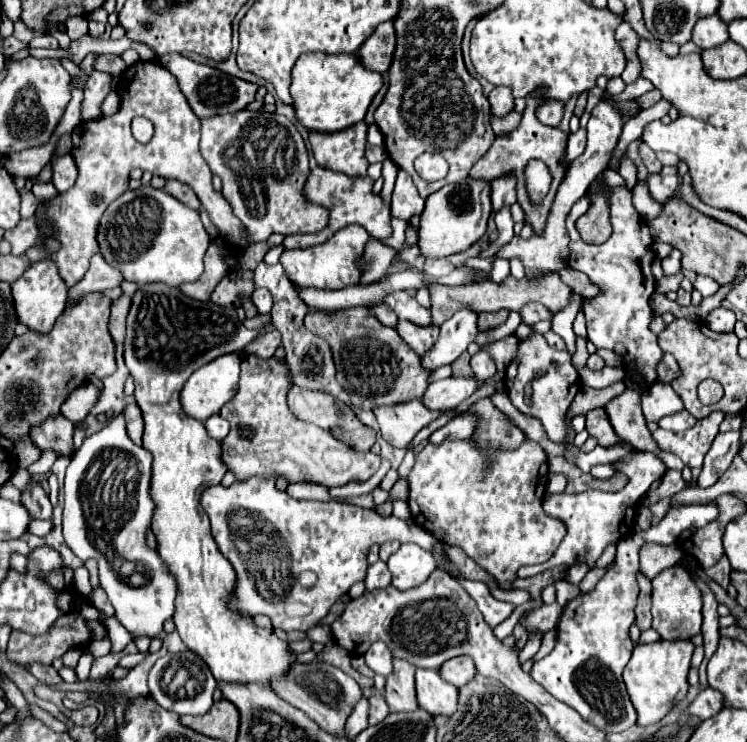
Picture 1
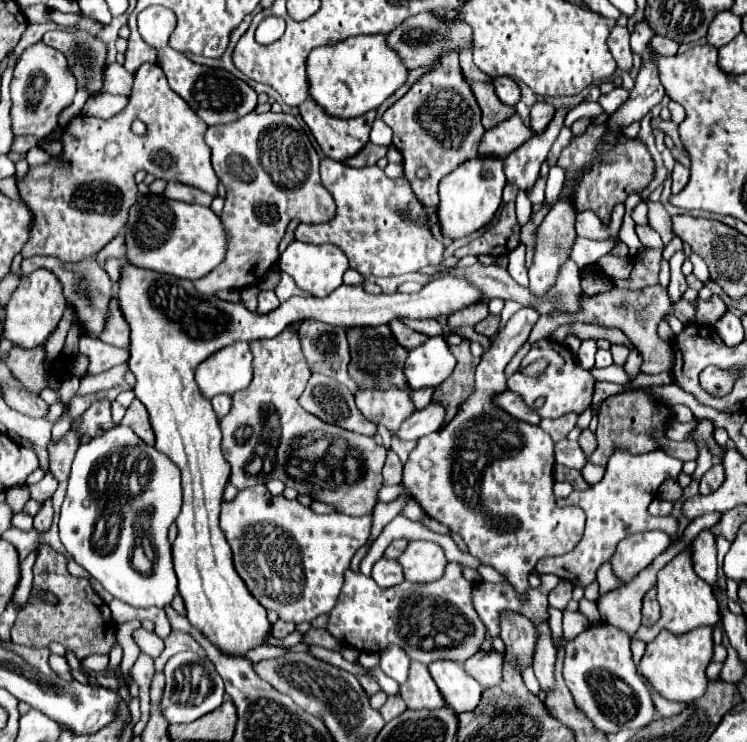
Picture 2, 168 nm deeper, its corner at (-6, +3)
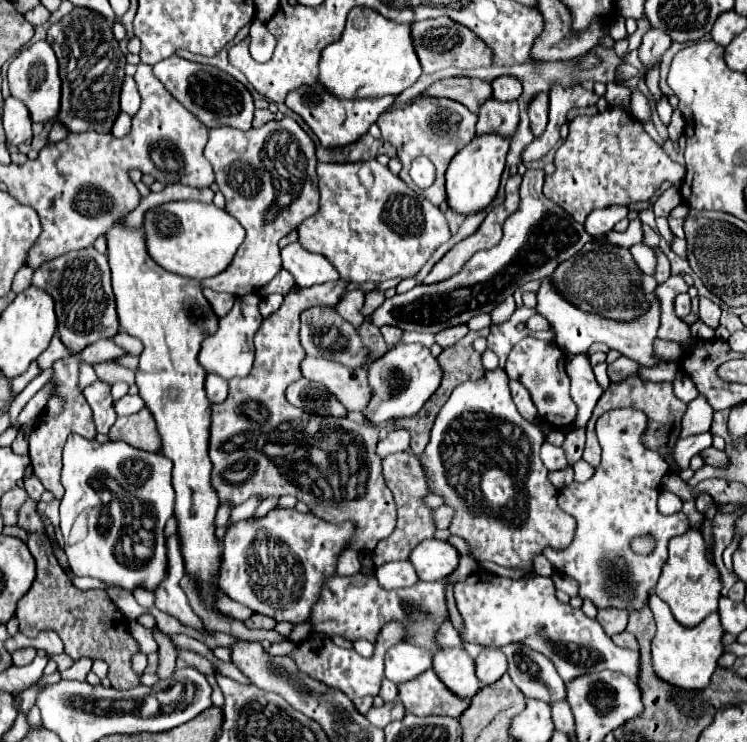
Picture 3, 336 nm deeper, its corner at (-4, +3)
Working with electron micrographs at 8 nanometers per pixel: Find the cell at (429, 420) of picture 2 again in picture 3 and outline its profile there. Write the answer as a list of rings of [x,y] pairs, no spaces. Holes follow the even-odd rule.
[[[399,428],[399,430],[389,430],[387,438],[379,440],[377,444],[377,454],[381,458],[393,454],[393,452],[403,452],[409,448],[409,440],[411,440],[411,432],[407,428]]]

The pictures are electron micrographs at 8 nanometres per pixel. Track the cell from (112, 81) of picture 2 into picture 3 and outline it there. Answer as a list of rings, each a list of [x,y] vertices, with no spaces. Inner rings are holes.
[[[125,76],[119,104],[121,104],[121,110],[127,112],[129,116],[133,116],[137,112],[137,108],[139,108],[139,92],[137,92],[135,80],[131,76]]]

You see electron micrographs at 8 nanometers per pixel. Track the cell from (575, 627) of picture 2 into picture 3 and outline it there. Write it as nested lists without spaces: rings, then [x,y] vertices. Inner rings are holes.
[[[655,592],[649,594],[649,608],[657,622],[657,634],[651,644],[651,662],[653,662],[655,674],[663,682],[669,682],[685,690],[705,688],[709,684],[711,674],[717,668],[717,658],[723,654],[723,644],[721,644],[723,628],[721,628],[717,612],[709,614],[699,626],[685,628],[673,618],[669,606]]]

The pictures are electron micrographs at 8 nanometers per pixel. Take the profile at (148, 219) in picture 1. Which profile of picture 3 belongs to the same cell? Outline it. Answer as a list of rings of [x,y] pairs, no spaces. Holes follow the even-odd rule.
[[[167,202],[147,210],[143,220],[147,254],[153,262],[173,274],[203,280],[223,272],[245,238],[241,224],[215,204]]]

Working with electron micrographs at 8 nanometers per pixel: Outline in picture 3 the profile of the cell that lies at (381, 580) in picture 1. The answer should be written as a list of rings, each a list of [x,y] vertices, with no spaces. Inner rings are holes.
[[[407,560],[405,562],[387,562],[375,568],[375,576],[379,580],[379,586],[385,590],[413,586],[419,580],[413,566]]]

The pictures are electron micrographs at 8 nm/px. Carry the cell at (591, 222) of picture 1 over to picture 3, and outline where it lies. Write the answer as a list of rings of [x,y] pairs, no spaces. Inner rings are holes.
[[[617,108],[595,116],[577,116],[569,122],[569,136],[557,148],[553,164],[555,172],[545,176],[543,194],[577,222],[583,222],[595,208],[645,202],[655,196],[665,180],[679,188],[686,174],[686,168],[673,162],[663,148],[651,140],[641,122]]]

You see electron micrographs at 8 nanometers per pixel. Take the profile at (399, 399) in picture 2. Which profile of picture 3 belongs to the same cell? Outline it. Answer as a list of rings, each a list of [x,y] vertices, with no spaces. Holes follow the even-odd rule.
[[[307,356],[301,364],[301,370],[305,378],[329,388],[329,392],[333,392],[347,410],[365,412],[373,390],[369,388],[367,372],[363,368],[351,370],[333,360]]]

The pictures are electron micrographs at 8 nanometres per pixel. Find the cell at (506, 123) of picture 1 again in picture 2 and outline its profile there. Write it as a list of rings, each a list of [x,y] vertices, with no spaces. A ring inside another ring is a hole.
[[[467,78],[467,82],[471,82],[471,92],[475,94],[477,104],[481,108],[481,120],[483,120],[485,128],[493,128],[495,124],[507,120],[515,112],[515,108],[505,106],[495,96],[493,86],[489,82],[477,82],[477,80],[471,80],[471,78]]]

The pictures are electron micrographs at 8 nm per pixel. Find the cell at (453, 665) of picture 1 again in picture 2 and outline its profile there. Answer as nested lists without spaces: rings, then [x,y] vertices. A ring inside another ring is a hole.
[[[479,650],[475,656],[465,660],[465,670],[483,686],[483,688],[493,688],[501,684],[501,668],[503,668],[503,654],[499,652],[483,652]]]

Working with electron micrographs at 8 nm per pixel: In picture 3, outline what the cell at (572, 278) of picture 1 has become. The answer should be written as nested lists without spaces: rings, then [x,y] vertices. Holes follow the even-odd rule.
[[[653,248],[653,252],[655,252],[655,258],[657,258],[657,266],[655,266],[653,278],[657,280],[657,284],[661,284],[661,282],[665,282],[665,280],[669,278],[669,274],[671,274],[671,270],[669,270],[669,260],[667,260],[667,256],[661,252],[661,248]]]

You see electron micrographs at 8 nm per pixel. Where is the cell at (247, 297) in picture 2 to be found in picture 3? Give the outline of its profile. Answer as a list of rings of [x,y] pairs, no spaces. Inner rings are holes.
[[[245,294],[235,300],[235,306],[227,316],[219,320],[219,330],[205,338],[205,344],[199,352],[199,364],[205,368],[207,374],[217,374],[225,380],[231,378],[245,378],[253,366],[253,334],[259,330],[263,318],[259,314],[261,298],[257,294]]]

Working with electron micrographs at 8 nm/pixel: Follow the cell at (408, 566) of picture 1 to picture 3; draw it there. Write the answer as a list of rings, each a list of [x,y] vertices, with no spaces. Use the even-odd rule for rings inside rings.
[[[423,540],[409,556],[419,580],[439,580],[457,568],[459,552],[441,540]]]

